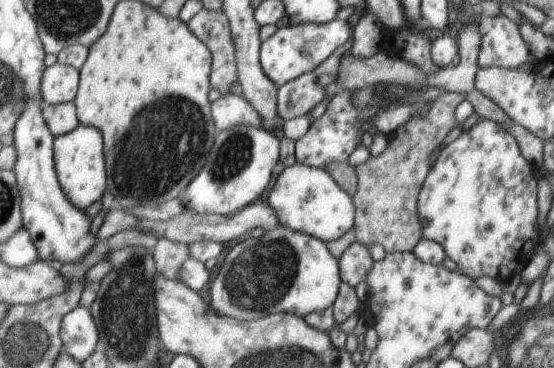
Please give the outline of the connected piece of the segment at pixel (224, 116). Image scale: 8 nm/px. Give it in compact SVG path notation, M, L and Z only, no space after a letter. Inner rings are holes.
M231 92L211 103L211 115L217 132L233 126L261 127L261 117L243 95Z

